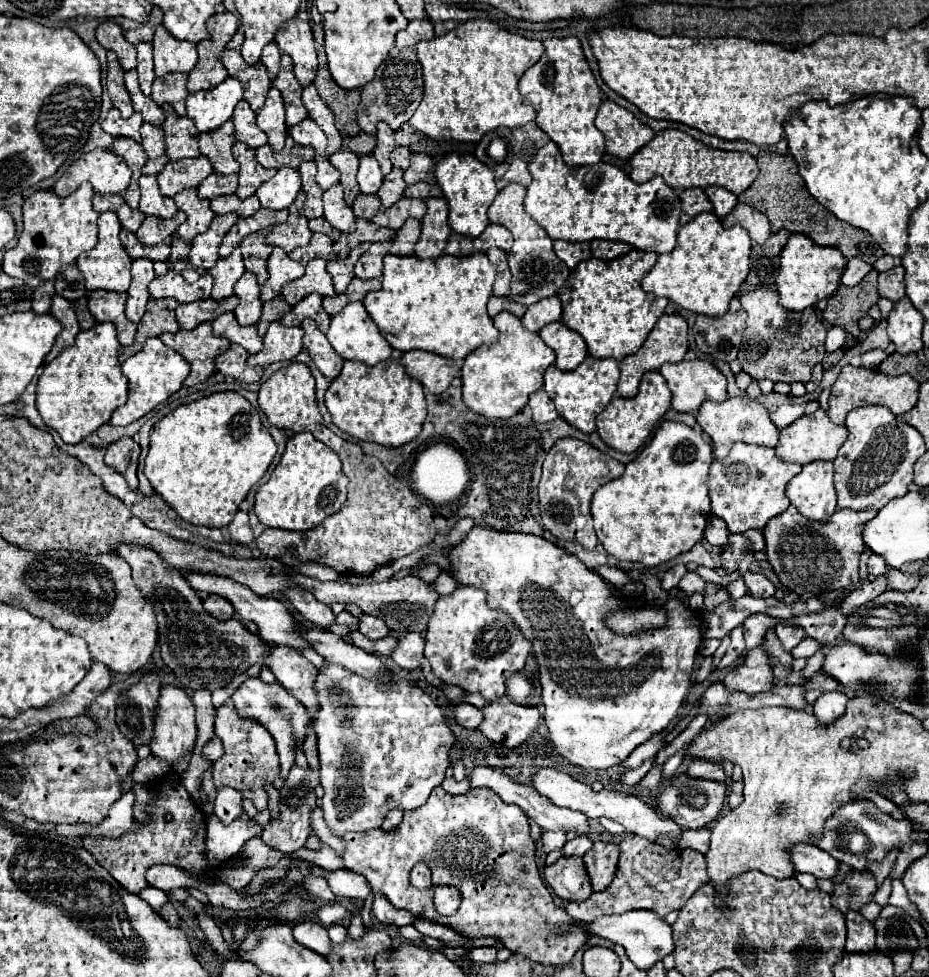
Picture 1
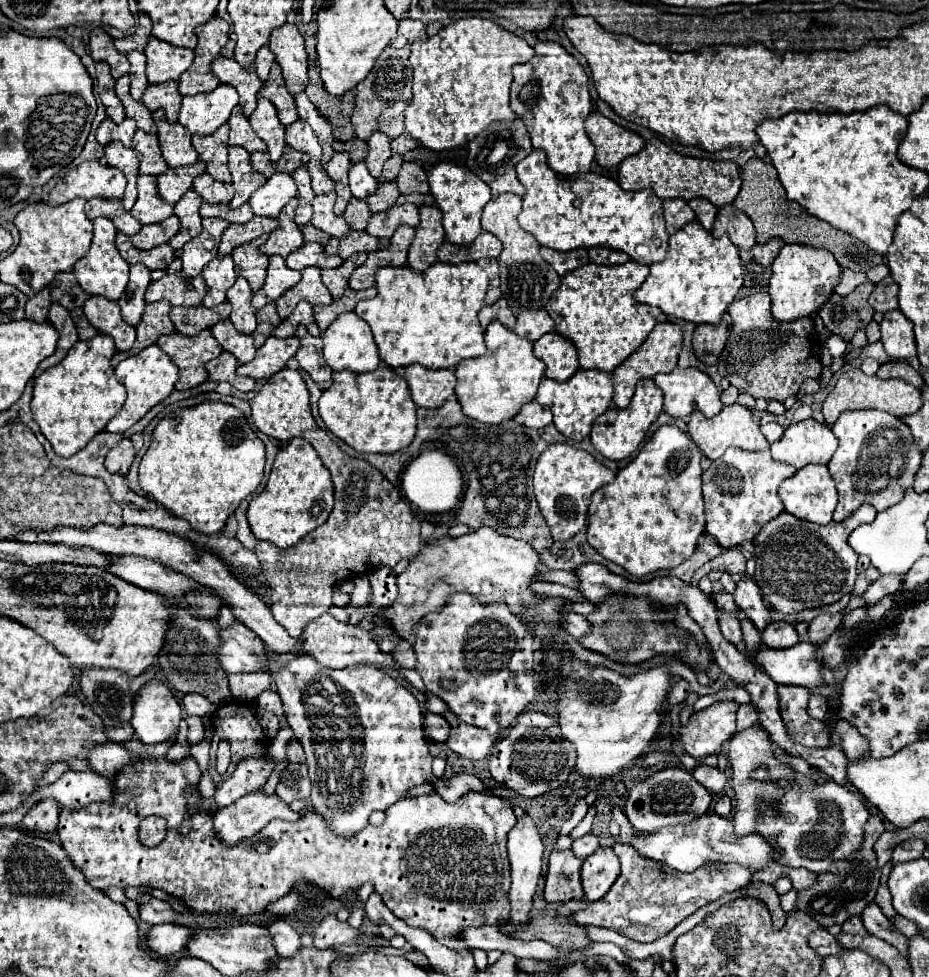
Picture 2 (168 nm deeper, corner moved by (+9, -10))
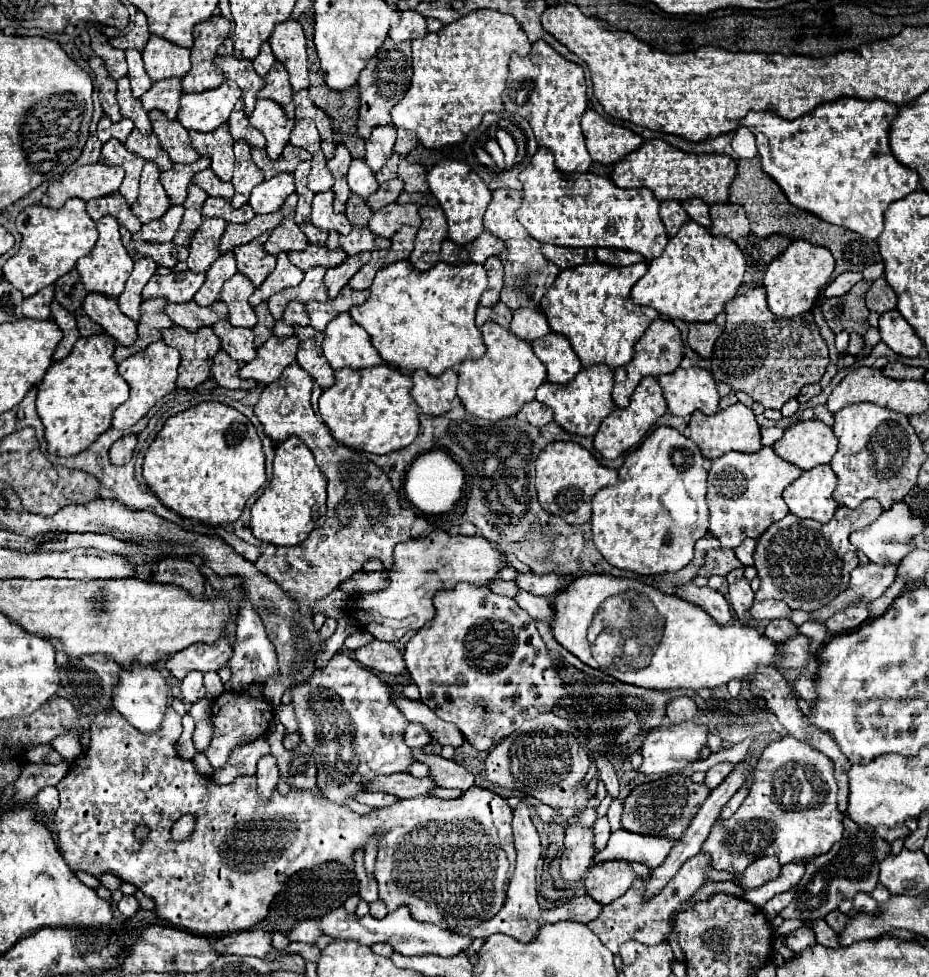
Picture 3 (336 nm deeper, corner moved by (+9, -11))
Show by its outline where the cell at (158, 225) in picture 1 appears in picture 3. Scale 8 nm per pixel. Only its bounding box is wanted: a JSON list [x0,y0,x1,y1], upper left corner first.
[133,206,183,242]

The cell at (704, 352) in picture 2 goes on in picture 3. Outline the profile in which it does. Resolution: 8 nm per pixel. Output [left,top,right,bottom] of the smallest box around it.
[687,322,721,358]

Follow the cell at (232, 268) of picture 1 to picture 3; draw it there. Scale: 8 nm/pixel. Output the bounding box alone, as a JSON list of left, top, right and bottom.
[193,252,237,306]

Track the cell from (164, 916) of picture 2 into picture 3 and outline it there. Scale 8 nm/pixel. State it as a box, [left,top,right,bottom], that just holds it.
[117,894,139,916]

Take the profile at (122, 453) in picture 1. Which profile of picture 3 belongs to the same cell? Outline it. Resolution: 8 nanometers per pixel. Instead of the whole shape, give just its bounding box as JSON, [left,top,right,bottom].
[109,434,137,466]

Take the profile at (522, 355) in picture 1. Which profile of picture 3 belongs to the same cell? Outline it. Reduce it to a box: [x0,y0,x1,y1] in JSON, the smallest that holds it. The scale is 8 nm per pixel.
[457,322,547,420]

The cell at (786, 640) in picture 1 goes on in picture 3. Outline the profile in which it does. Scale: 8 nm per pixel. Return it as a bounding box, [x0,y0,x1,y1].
[765,618,797,642]

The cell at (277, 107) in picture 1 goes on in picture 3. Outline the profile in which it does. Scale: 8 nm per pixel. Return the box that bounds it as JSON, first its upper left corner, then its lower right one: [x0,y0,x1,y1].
[249,100,295,160]

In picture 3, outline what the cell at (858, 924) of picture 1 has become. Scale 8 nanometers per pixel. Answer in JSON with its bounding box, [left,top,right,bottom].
[785,926,815,952]

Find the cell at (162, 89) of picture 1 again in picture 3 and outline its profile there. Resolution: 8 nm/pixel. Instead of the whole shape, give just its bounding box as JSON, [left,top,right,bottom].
[141,78,183,120]

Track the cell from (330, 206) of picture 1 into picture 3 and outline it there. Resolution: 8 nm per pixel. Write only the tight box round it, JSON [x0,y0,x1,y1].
[311,192,351,234]

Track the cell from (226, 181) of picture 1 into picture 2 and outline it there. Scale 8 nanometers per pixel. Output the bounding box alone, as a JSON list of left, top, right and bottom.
[193,173,233,203]

